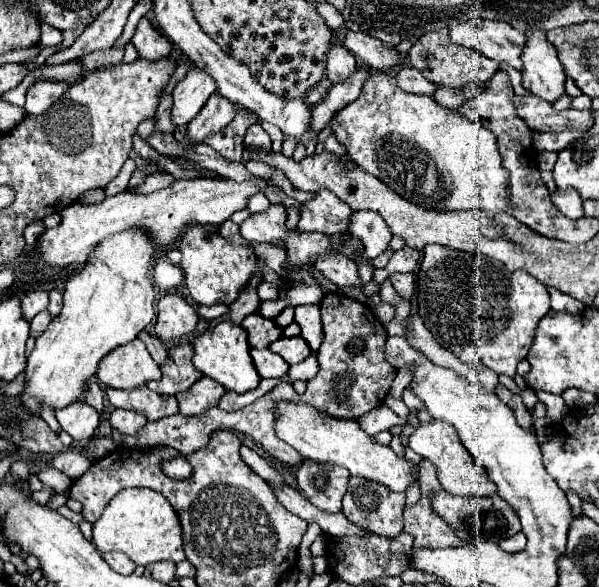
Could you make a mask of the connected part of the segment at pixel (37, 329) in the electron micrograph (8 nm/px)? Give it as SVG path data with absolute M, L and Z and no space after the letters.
M40 311L40 313L30 321L30 337L36 339L38 335L42 335L42 333L46 331L46 327L50 325L50 321L52 321L50 313L48 313L48 311Z

